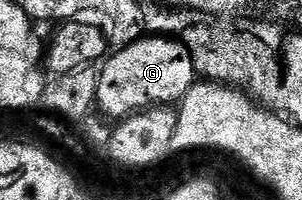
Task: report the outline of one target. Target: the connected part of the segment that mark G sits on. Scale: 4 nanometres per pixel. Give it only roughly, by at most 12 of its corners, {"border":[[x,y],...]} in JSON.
{"border":[[145,35],[99,69],[113,121],[180,102],[195,83],[180,40]]}

